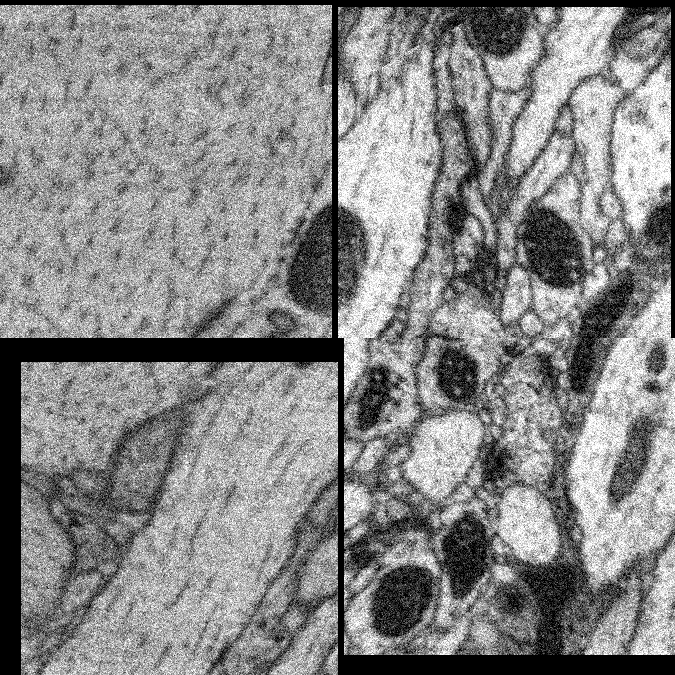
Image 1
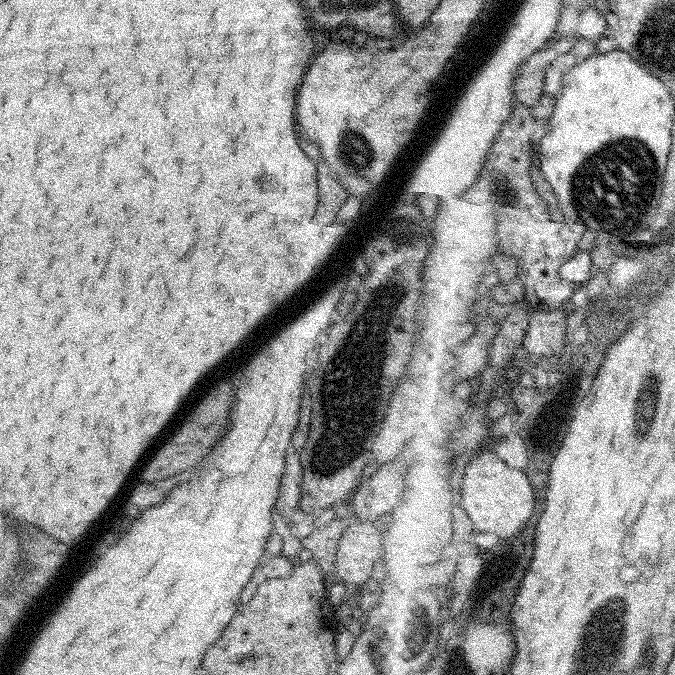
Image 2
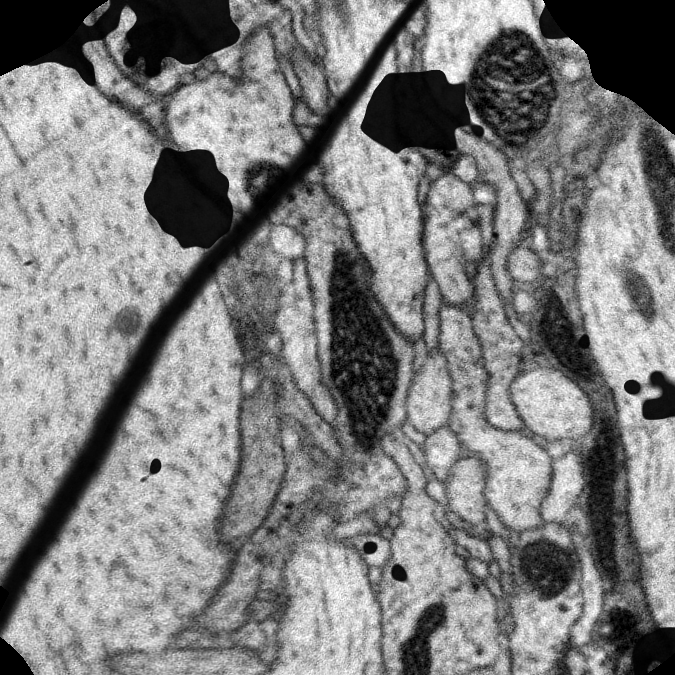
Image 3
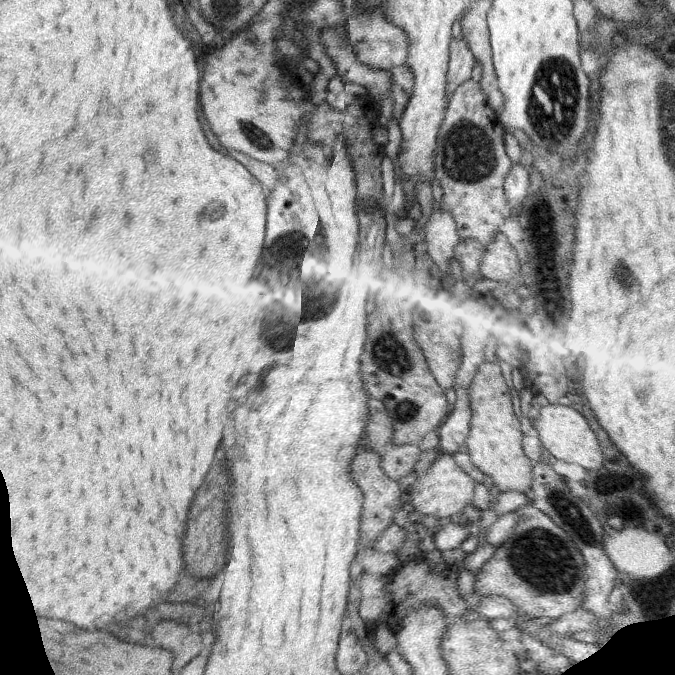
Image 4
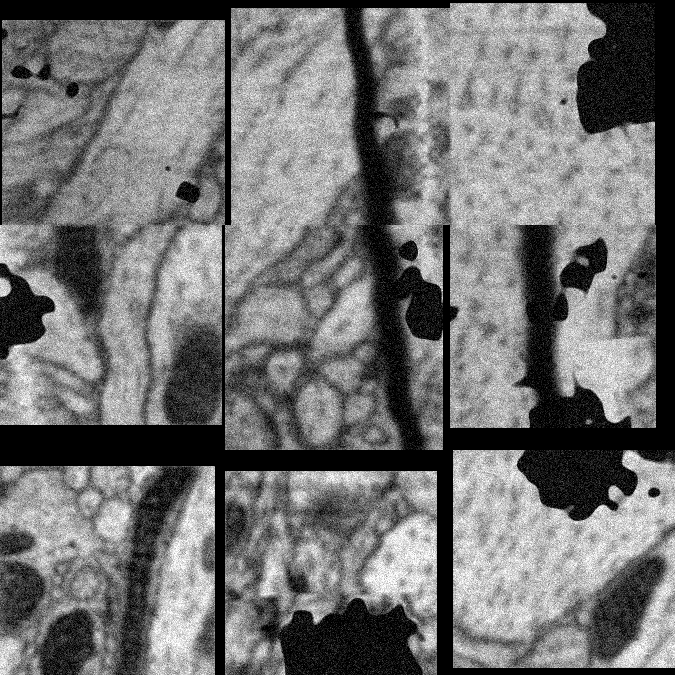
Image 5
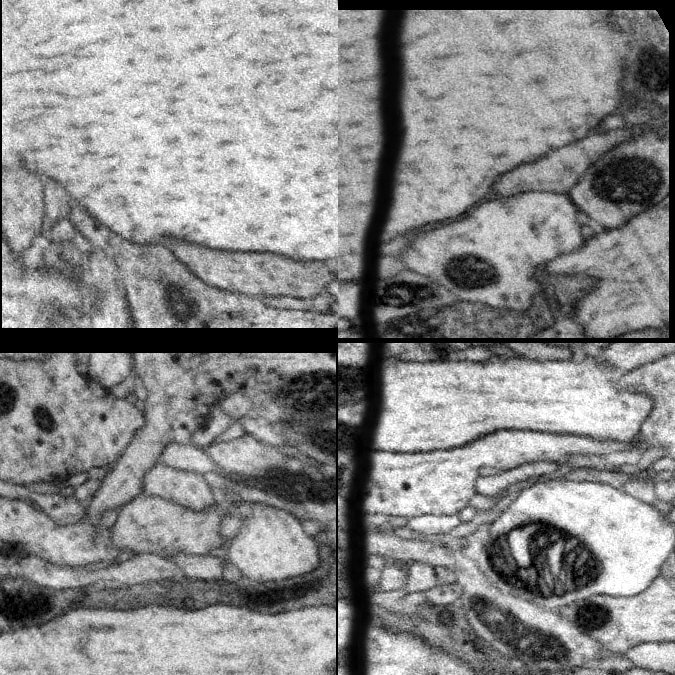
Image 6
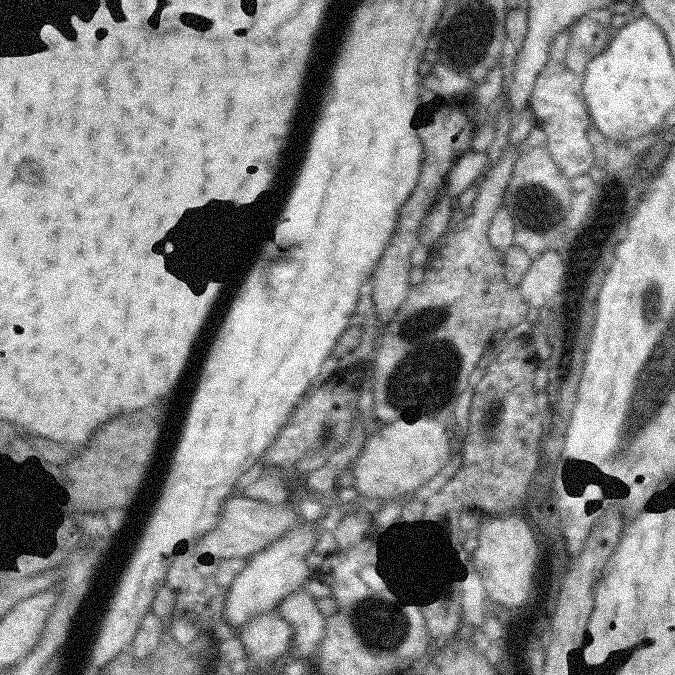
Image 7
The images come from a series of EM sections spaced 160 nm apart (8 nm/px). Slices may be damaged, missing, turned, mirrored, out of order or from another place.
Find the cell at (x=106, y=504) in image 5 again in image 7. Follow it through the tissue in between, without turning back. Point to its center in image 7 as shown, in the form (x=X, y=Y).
(x=544, y=282)

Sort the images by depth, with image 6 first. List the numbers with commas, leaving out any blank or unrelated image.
6, 3, 2, 4, 1, 7, 5

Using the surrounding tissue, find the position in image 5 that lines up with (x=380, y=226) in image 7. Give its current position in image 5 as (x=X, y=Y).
(x=386, y=18)

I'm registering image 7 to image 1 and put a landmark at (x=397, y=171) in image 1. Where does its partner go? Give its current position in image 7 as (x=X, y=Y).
(x=358, y=187)

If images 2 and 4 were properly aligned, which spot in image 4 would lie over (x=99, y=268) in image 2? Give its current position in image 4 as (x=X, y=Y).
(x=79, y=386)

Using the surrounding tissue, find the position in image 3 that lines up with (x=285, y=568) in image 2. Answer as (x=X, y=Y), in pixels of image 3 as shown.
(x=396, y=542)

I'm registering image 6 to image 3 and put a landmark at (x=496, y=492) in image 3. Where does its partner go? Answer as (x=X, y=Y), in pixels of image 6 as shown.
(x=171, y=499)

